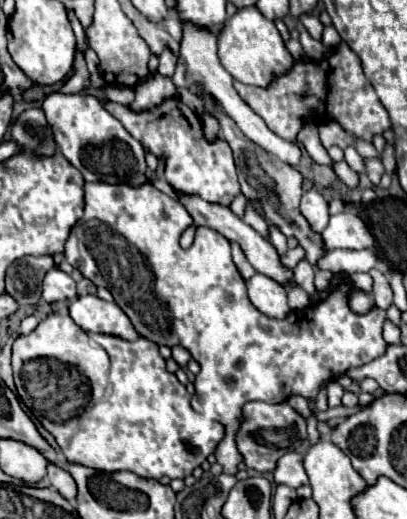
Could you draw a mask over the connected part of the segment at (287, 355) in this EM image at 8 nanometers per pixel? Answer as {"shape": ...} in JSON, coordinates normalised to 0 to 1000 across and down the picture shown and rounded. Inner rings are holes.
{"shape":[[[209,351],[209,424],[194,424],[165,466],[160,466],[160,497],[165,505],[194,520],[209,536],[219,536],[233,551],[248,551],[248,536],[253,536],[253,555],[263,555],[283,582],[297,590],[297,597],[317,609],[317,617],[327,620],[332,636],[342,640],[342,647],[361,651],[361,655],[376,655],[381,663],[405,663],[405,667],[450,667],[469,678],[469,686],[489,697],[494,705],[494,717],[489,717],[489,732],[479,732],[479,759],[469,767],[469,786],[489,798],[499,798],[504,805],[518,805],[518,809],[533,809],[538,817],[553,821],[553,840],[548,848],[533,855],[528,863],[528,882],[533,890],[548,898],[548,909],[558,913],[577,913],[582,909],[582,894],[592,890],[592,875],[582,871],[582,859],[577,859],[577,848],[572,848],[572,832],[582,832],[582,802],[592,802],[592,782],[612,771],[646,771],[646,775],[690,775],[690,771],[705,771],[710,763],[720,759],[735,759],[744,767],[774,767],[779,755],[784,755],[784,744],[799,736],[799,732],[818,732],[828,724],[838,724],[843,717],[853,717],[862,705],[887,705],[887,701],[902,701],[912,697],[916,690],[936,686],[936,678],[946,678],[946,655],[936,647],[936,632],[941,632],[941,620],[946,620],[946,597],[931,597],[931,593],[916,593],[912,601],[902,605],[872,605],[862,601],[862,593],[853,590],[853,566],[857,566],[857,547],[853,543],[833,543],[818,563],[808,566],[808,574],[789,578],[784,586],[774,590],[754,590],[749,597],[720,597],[710,601],[695,617],[666,617],[656,613],[651,605],[641,605],[636,597],[622,593],[622,586],[612,582],[607,574],[607,555],[602,555],[602,543],[592,536],[592,528],[582,524],[572,501],[568,501],[568,474],[563,466],[538,451],[538,447],[523,447],[518,439],[484,439],[479,447],[479,466],[469,478],[450,482],[440,474],[440,455],[445,447],[474,432],[474,420],[464,416],[464,408],[425,382],[415,382],[410,374],[400,374],[396,366],[386,366],[376,355],[356,355],[356,362],[317,362],[312,355],[248,355],[248,351]]]}

